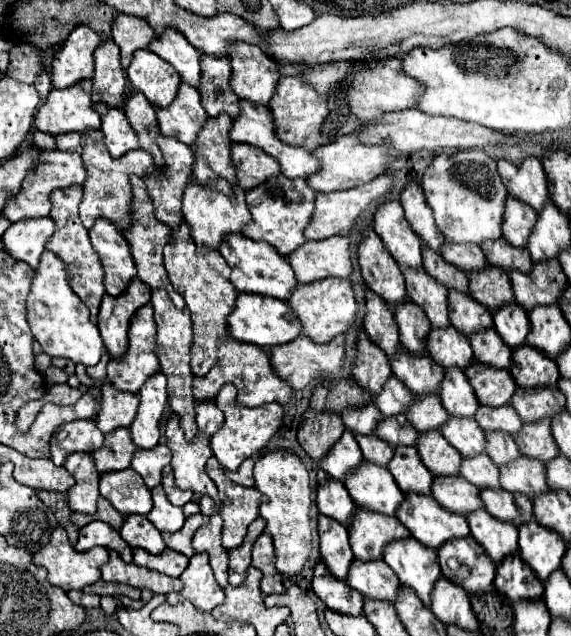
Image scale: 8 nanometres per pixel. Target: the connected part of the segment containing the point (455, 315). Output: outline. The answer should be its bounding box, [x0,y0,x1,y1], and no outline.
[448,293,492,335]

